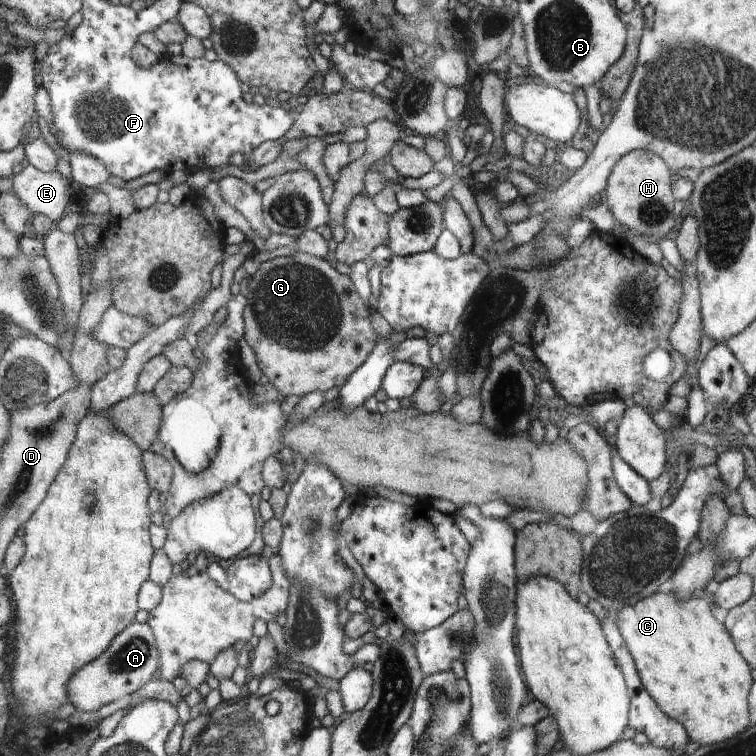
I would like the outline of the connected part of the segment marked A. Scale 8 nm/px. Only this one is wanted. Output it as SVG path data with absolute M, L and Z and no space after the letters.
M140 622L132 624L118 636L113 647L101 658L78 672L70 682L70 703L82 712L98 712L100 708L135 694L160 673L159 642L150 626Z

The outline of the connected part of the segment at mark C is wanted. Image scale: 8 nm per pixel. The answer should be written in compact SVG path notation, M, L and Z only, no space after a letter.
M658 591L617 613L618 631L626 642L646 693L663 714L684 728L690 742L698 746L734 739L748 729L748 692L752 686L748 662L741 656L724 624L716 622L704 599L705 596L682 599L673 592Z

